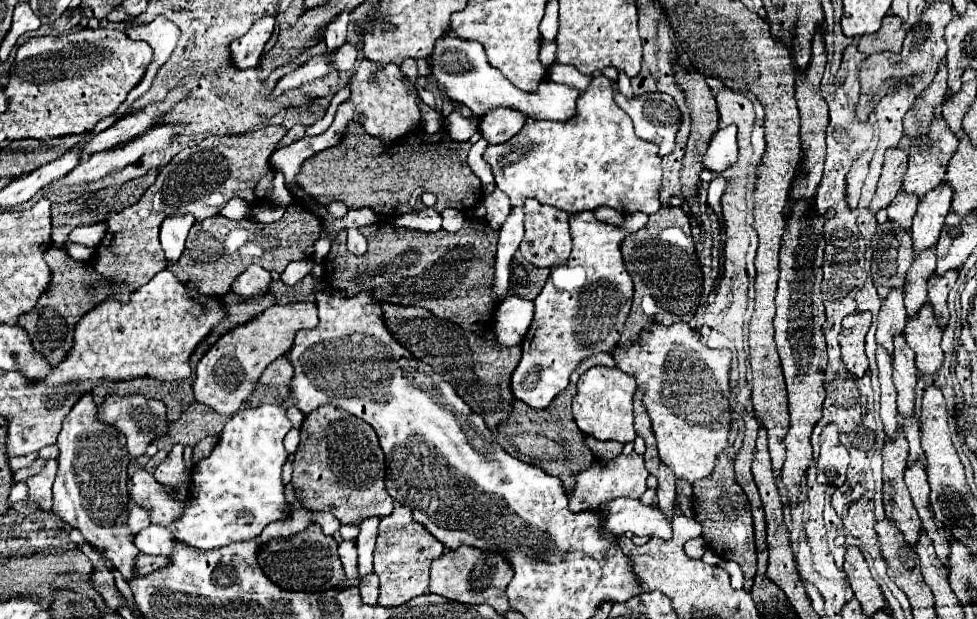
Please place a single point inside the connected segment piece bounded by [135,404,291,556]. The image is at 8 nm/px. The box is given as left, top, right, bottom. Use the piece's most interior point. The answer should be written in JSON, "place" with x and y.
{"place":[236,491]}

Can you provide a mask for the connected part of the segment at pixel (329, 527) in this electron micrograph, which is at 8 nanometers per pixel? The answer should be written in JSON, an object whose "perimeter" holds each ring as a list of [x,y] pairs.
{"perimeter":[[[314,511],[312,512],[312,520],[314,523],[319,523],[322,527],[322,531],[327,536],[332,536],[339,531],[340,522],[329,512]]]}

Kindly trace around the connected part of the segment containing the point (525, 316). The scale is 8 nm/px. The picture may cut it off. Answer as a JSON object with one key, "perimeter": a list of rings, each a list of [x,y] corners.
{"perimeter":[[[509,294],[503,302],[499,302],[491,324],[493,334],[497,338],[497,346],[519,346],[531,326],[533,314],[535,304],[531,300]]]}

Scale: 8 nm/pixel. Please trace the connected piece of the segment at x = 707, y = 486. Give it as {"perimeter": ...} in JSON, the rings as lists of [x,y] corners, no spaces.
{"perimeter":[[[721,456],[717,460],[717,466],[713,474],[701,482],[695,482],[693,486],[693,512],[695,520],[701,526],[709,526],[709,534],[713,534],[713,542],[717,542],[717,556],[723,560],[733,560],[741,566],[745,574],[745,590],[749,592],[753,586],[753,576],[755,576],[755,564],[757,564],[757,554],[755,554],[755,538],[753,538],[753,520],[751,520],[751,506],[741,490],[741,486],[735,482],[735,470],[733,462],[727,456]]]}

